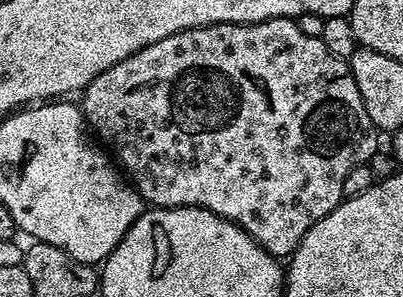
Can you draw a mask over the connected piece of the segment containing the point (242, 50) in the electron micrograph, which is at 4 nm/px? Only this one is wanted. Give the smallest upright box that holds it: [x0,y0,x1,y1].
[80,17,380,259]

